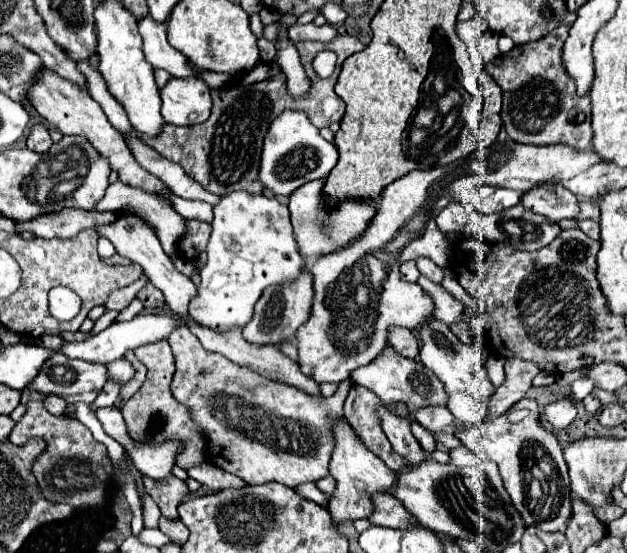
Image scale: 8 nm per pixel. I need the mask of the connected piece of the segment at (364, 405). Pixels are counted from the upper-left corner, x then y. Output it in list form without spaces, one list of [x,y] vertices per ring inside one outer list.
[[[353,384],[343,410],[345,410],[345,418],[349,420],[353,430],[359,434],[363,444],[375,456],[379,456],[391,470],[401,470],[405,460],[391,448],[381,428],[381,418],[377,414],[379,406],[381,406],[379,398],[373,392],[367,392],[367,388]]]

